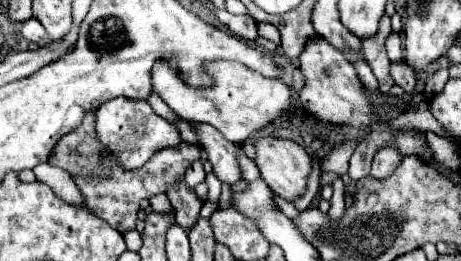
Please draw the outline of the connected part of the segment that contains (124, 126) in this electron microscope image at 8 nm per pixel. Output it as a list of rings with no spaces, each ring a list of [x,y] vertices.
[[[115,97],[97,109],[97,135],[101,139],[101,145],[113,151],[125,169],[137,169],[149,161],[153,151],[181,143],[179,131],[173,123],[159,117],[147,101],[127,97]]]

